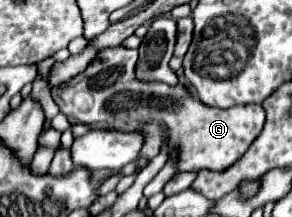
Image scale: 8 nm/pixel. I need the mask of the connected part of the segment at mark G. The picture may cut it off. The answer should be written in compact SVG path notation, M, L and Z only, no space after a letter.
M123 45L99 51L97 59L75 79L69 83L55 87L53 99L61 107L61 113L69 117L71 123L89 123L91 129L119 129L119 131L143 131L145 145L139 157L153 159L159 153L159 147L165 137L169 137L169 151L173 145L179 145L179 171L223 171L229 169L243 153L249 149L253 139L259 135L265 113L261 105L237 105L235 109L211 109L203 105L189 89L183 85L163 85L163 83L141 83L135 79L135 63L137 63L137 49L125 49Z

